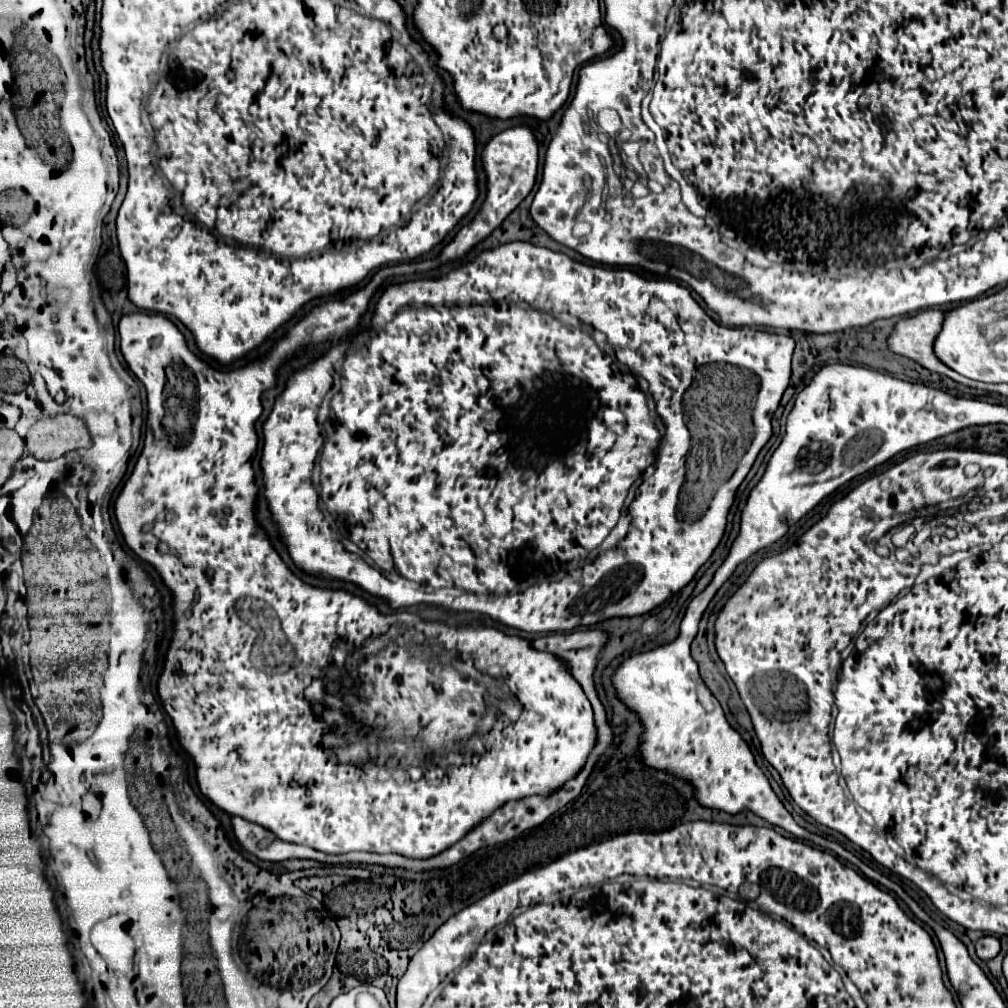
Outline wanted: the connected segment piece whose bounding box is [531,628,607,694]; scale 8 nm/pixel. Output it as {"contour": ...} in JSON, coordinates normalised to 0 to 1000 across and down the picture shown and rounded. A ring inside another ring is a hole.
{"contour":[[[570,625],[564,629],[543,629],[535,631],[527,637],[531,645],[551,649],[564,661],[564,667],[568,667],[568,673],[576,677],[580,688],[584,688],[584,681],[588,679],[588,665],[594,647],[598,645],[602,637],[602,629],[594,625]]]}

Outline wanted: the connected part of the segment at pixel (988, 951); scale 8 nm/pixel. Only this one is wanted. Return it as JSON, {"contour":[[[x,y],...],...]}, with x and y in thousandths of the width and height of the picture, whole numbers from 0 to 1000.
{"contour":[[[975,929],[969,933],[967,942],[969,942],[969,948],[979,954],[991,946],[991,933],[987,929]]]}

